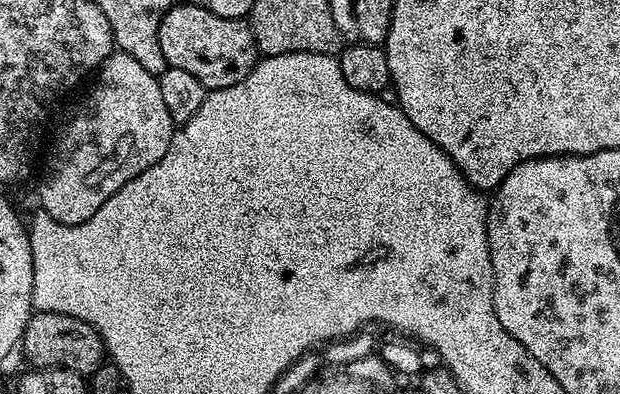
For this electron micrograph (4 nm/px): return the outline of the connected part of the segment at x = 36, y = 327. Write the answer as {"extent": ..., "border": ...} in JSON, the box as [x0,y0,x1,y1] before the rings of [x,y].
{"extent":[21,311,105,377],"border":[[[36,311],[23,331],[21,352],[27,355],[27,360],[32,369],[64,368],[78,372],[80,376],[90,377],[90,372],[95,372],[105,364],[105,349],[103,340],[97,330],[89,322],[79,318],[69,317],[68,314]]]}

